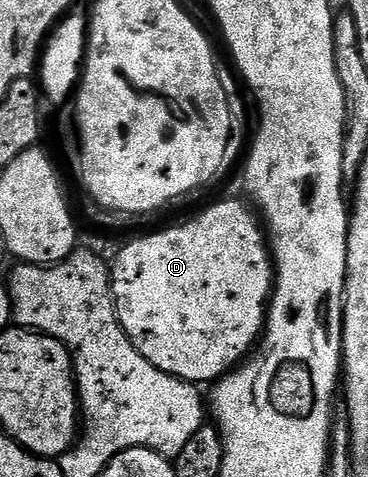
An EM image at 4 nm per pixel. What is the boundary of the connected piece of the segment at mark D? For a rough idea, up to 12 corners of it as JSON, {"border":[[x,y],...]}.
{"border":[[224,199],[125,242],[116,316],[197,385],[257,346],[274,264]]}

